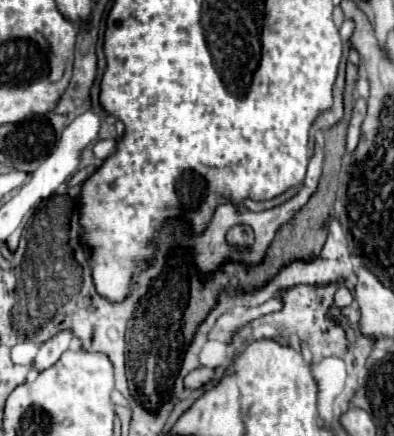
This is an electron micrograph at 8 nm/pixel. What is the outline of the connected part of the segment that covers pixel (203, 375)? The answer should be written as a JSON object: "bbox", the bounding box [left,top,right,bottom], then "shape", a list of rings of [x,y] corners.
{"bbox":[184,368,214,390],"shape":[[[196,368],[184,378],[184,384],[186,384],[186,388],[194,390],[194,388],[200,388],[200,386],[208,384],[212,378],[214,378],[214,370],[212,368]]]}

